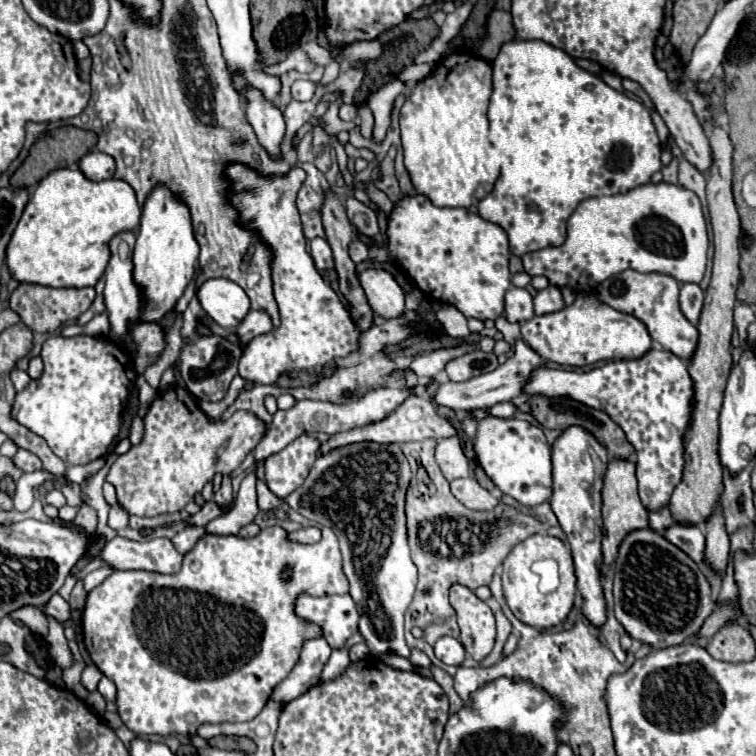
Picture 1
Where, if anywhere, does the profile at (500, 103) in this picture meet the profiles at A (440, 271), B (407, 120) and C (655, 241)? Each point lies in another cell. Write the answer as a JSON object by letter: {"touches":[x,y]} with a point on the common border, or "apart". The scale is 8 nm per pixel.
{"A":{"touches":[500,227]},"B":{"touches":[488,135]},"C":{"touches":[574,211]}}

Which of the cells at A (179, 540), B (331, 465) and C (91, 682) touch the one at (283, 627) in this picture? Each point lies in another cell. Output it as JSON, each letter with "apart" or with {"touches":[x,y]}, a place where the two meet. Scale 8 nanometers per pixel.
{"A":{"touches":[194,544]},"B":{"touches":[340,553]},"C":{"touches":[98,668]}}

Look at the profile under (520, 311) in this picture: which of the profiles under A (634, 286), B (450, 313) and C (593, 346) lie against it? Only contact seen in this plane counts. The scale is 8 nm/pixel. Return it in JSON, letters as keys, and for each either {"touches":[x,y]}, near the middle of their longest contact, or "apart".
{"A":"apart","B":"apart","C":{"touches":[528,319]}}

